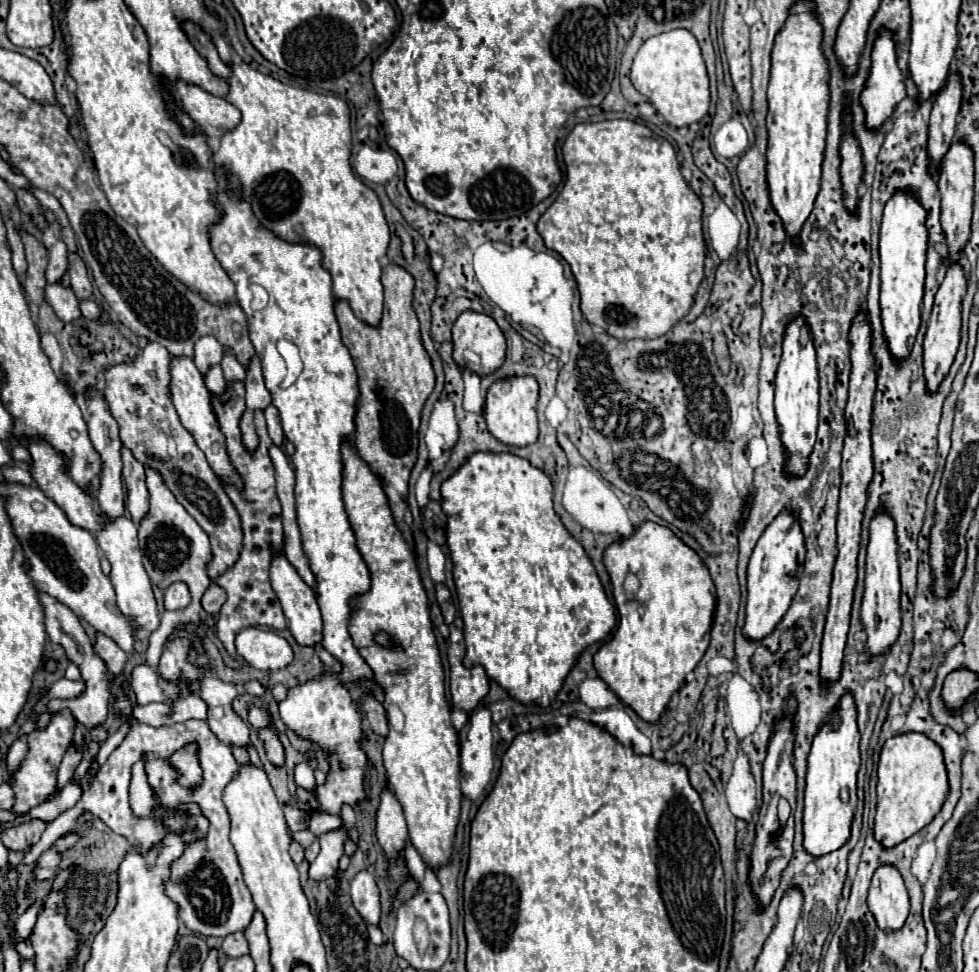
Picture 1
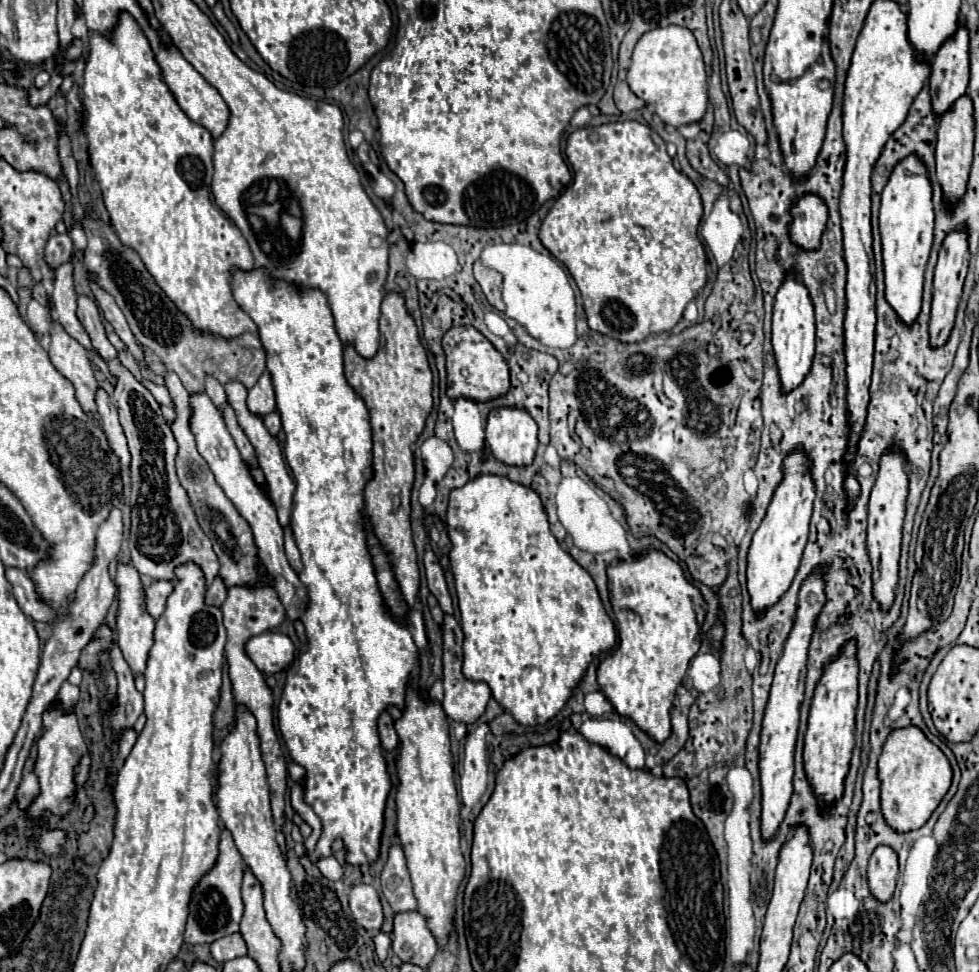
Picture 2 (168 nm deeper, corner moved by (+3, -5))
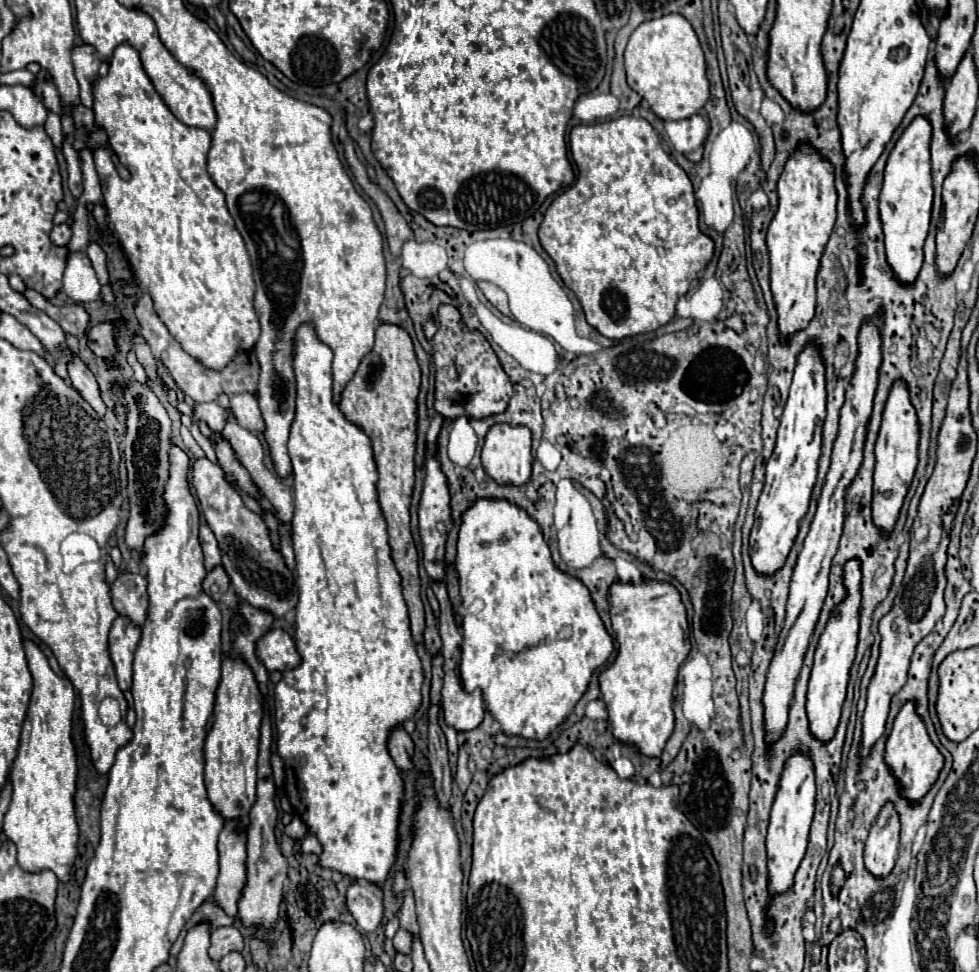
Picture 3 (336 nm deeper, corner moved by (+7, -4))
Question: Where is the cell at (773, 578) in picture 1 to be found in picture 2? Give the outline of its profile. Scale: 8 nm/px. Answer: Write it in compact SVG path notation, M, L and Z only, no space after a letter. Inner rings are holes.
M800 450L784 458L784 480L776 488L766 516L752 536L752 544L748 550L746 580L750 604L754 612L758 612L758 616L762 616L762 612L766 612L770 604L776 604L786 594L786 588L790 588L798 572L798 564L802 560L802 552L808 540L808 522L814 502L814 484L806 472L808 466L810 460Z

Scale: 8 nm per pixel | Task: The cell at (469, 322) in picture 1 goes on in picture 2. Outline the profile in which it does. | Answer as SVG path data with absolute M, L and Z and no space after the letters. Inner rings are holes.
M458 326L450 328L444 338L442 346L446 352L446 370L448 370L448 398L470 398L476 402L486 402L490 398L506 394L510 388L510 374L504 356L494 348L494 344L478 332L474 326Z

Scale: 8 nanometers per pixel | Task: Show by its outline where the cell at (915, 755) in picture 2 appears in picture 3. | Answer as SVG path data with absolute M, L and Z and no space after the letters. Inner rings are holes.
M906 701L902 705L896 721L894 721L892 733L890 733L888 743L886 743L886 763L890 765L892 773L900 781L902 793L912 801L922 799L928 793L928 789L934 785L934 781L938 779L938 773L944 765L944 757L940 755L940 751L936 749L936 745L928 737L924 721L916 713L916 703L914 701Z

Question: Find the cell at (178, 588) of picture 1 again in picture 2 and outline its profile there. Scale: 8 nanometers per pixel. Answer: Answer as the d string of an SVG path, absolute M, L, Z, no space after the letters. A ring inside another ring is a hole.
M152 582L152 586L146 590L146 604L148 604L148 612L150 616L158 618L162 616L162 612L166 610L166 596L170 596L170 592L174 590L172 582Z

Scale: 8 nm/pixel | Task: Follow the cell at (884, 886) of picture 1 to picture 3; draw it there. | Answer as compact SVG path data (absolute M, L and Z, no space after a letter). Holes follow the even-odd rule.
M886 803L876 821L872 823L870 835L866 839L864 863L866 869L876 877L886 877L898 857L900 847L900 819L892 803Z

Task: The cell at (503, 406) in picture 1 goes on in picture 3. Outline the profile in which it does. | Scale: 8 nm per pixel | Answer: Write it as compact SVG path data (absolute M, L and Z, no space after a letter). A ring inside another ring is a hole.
M494 425L488 431L484 447L482 447L482 467L486 475L494 479L498 485L516 485L516 487L526 485L532 475L532 461L534 461L530 445L532 445L532 439L526 427Z

